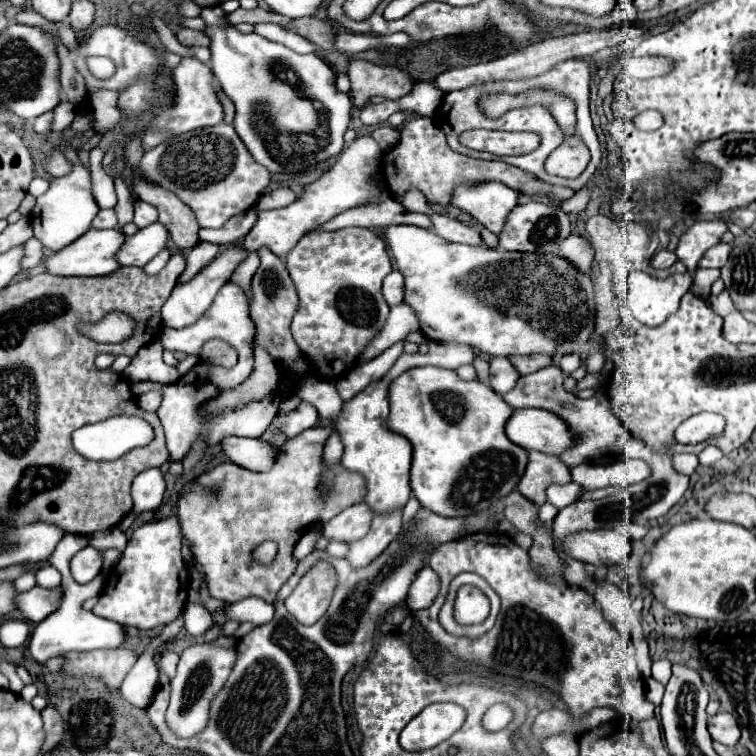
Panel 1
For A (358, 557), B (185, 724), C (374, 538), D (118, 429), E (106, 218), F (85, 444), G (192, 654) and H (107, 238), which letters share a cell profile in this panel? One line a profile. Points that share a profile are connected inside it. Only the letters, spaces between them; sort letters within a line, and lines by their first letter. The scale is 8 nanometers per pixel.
A C
B G
D F
E
H

